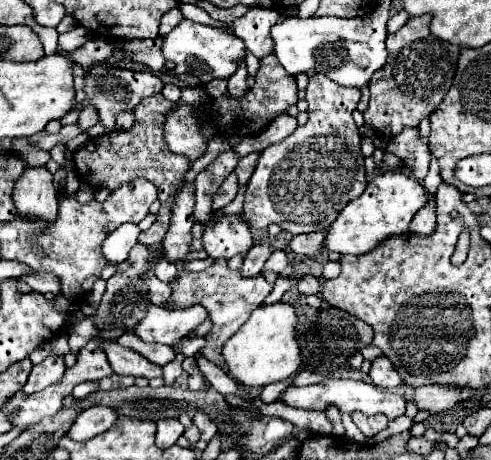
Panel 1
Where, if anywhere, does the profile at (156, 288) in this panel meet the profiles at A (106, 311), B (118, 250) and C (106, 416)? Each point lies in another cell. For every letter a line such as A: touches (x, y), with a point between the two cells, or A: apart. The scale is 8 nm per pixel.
A: touches (145, 284)
B: apart
C: apart

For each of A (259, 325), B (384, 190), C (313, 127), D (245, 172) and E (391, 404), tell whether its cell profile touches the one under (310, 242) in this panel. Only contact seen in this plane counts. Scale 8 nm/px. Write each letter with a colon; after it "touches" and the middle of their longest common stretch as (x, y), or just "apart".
A: apart
B: touches (324, 240)
C: touches (310, 232)
D: apart
E: apart

